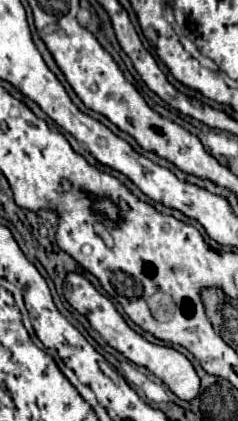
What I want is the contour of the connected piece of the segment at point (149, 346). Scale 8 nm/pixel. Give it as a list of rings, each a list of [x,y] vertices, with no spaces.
[[[70,273],[64,281],[64,297],[66,301],[80,313],[88,313],[88,321],[92,325],[94,331],[100,333],[100,337],[110,345],[114,347],[116,351],[120,351],[122,355],[126,355],[132,363],[140,365],[140,367],[146,367],[150,373],[154,373],[158,379],[164,381],[164,385],[180,399],[184,401],[192,401],[198,391],[200,391],[200,377],[198,373],[194,371],[192,363],[176,349],[172,347],[166,347],[166,345],[156,345],[156,343],[150,343],[146,341],[142,335],[138,335],[136,331],[132,331],[128,327],[128,323],[124,321],[124,317],[116,311],[114,303],[110,299],[106,299],[102,293],[96,291],[96,287],[92,287],[92,283],[88,279],[84,279],[82,275],[76,275],[76,273]]]

